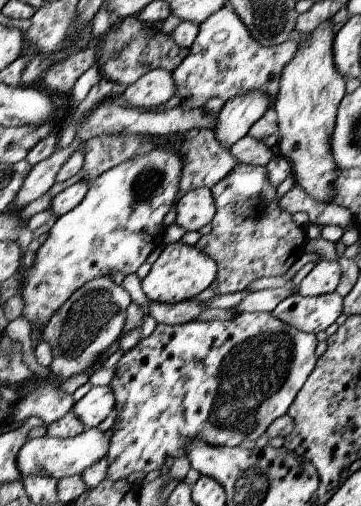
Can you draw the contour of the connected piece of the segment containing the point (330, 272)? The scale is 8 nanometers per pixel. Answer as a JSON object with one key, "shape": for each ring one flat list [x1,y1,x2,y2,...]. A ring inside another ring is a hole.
{"shape":[[323,260,303,278,297,292,304,297,316,297,336,291,342,275,340,264,335,260]]}

